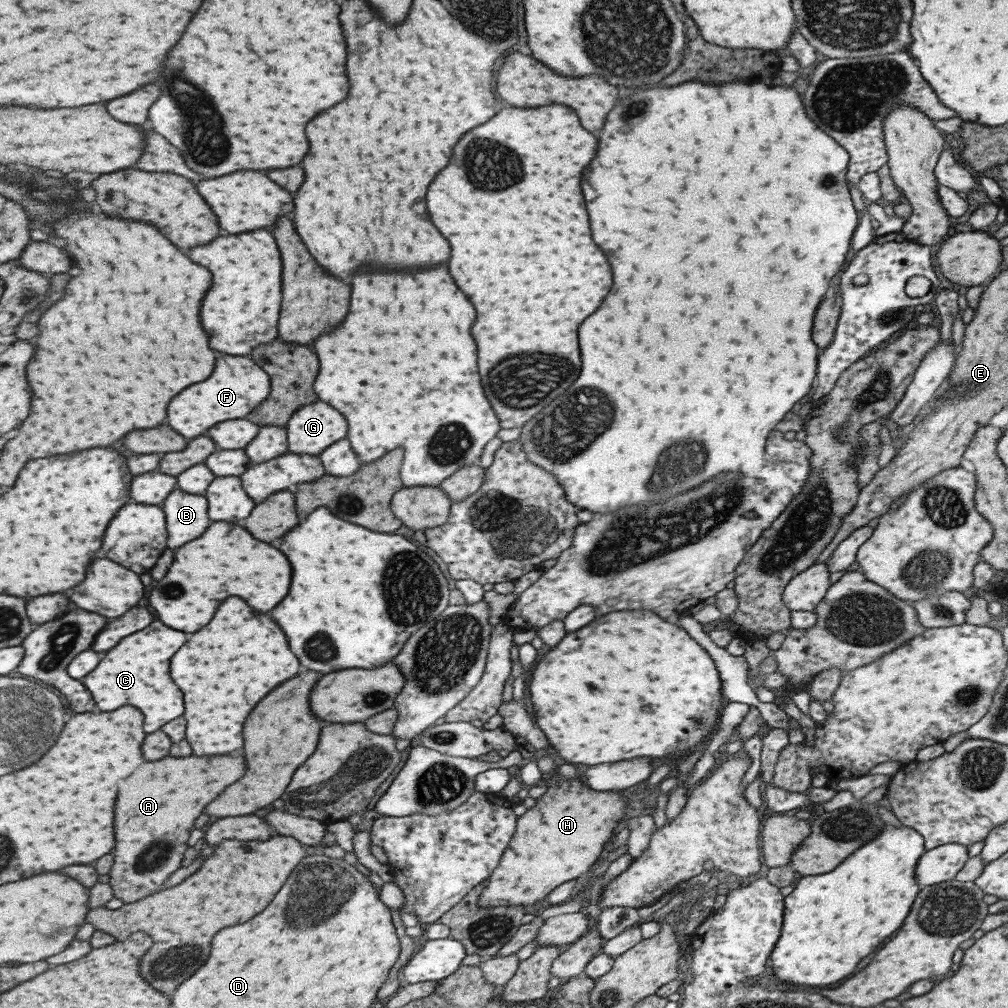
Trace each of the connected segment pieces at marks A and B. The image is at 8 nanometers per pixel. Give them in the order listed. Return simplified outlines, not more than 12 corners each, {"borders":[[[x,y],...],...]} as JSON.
{"borders":[[[165,756],[119,782],[108,883],[125,904],[179,868],[241,756]],[[175,488],[159,507],[167,548],[211,524],[203,494]]]}

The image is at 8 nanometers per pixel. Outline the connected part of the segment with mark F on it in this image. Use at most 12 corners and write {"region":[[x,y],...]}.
{"region":[[219,356],[173,396],[167,424],[187,440],[245,419],[267,398],[249,356]]}

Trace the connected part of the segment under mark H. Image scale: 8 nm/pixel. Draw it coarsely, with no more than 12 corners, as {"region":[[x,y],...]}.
{"region":[[545,777],[478,907],[535,904],[593,866],[619,792]]}

